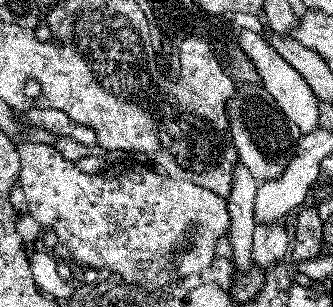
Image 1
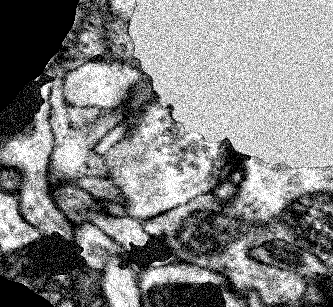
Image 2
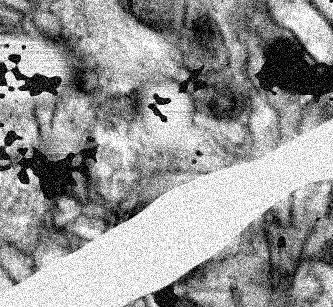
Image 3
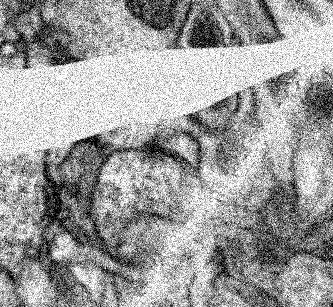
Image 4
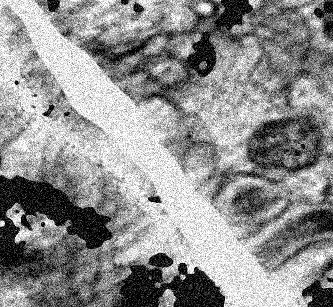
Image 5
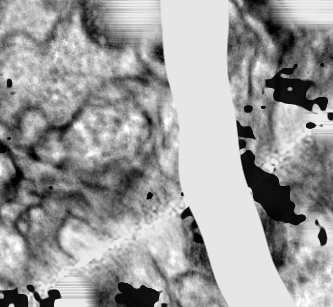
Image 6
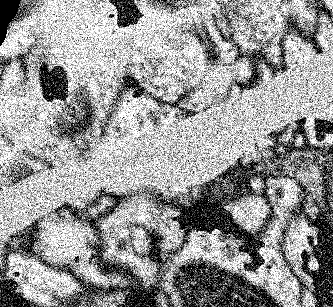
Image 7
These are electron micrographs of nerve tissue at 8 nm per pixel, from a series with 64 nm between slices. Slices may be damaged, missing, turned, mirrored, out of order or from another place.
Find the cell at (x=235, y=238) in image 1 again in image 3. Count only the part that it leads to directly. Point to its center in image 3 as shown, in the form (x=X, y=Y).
(x=265, y=122)

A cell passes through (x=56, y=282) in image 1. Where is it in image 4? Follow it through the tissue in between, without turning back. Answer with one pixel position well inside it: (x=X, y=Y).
(x=92, y=280)

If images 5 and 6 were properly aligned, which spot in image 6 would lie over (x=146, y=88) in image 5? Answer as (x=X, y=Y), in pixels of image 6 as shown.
(x=53, y=146)

